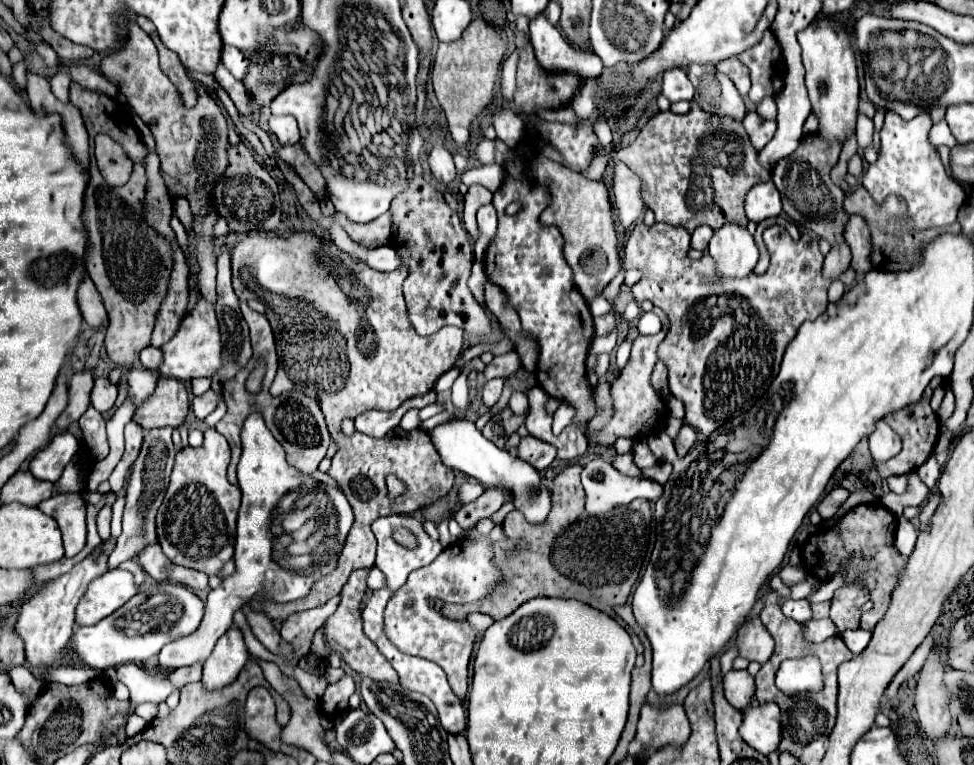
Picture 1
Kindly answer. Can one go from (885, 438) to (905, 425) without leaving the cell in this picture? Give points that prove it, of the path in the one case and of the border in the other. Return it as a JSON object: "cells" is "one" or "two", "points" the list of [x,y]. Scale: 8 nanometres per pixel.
{"cells":"two","points":[[874,463],[889,461],[902,450],[901,437],[884,419]]}

